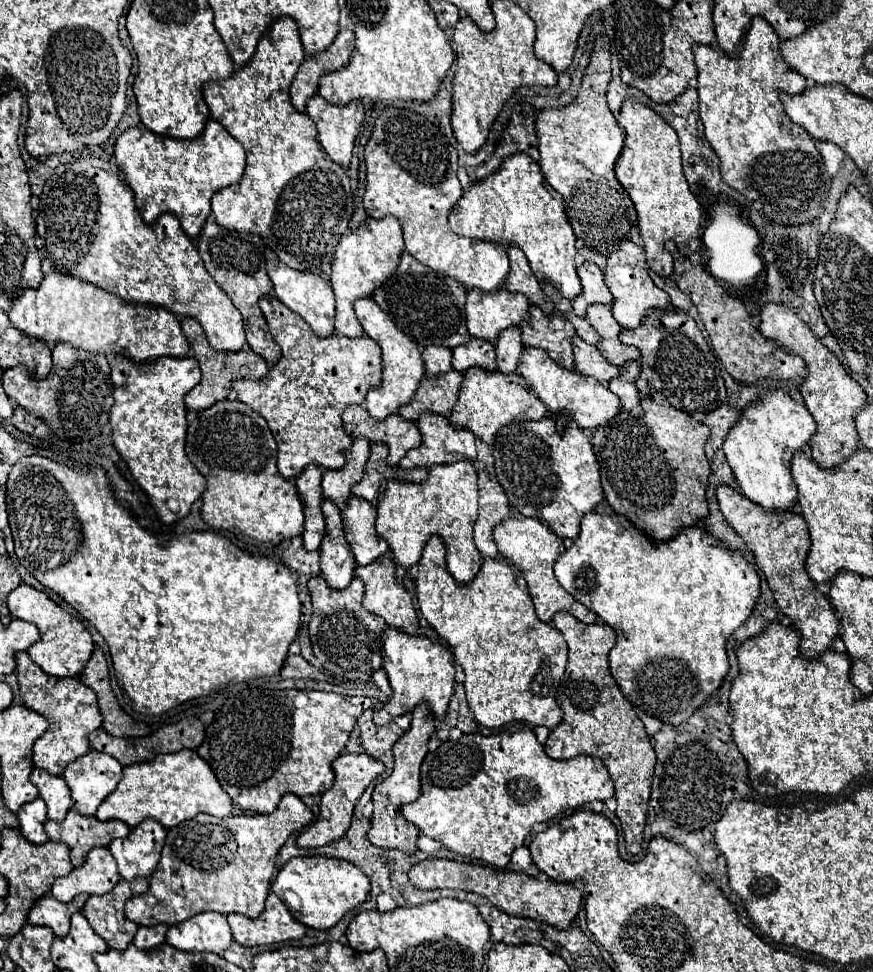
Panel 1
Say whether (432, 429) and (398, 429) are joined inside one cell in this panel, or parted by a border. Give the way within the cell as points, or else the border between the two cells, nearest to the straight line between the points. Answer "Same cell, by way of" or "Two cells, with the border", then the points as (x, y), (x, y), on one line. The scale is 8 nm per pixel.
Two cells, with the border (399, 465), (401, 458), (404, 458), (409, 450), (422, 444), (422, 436), (421, 433), (418, 433), (417, 423)

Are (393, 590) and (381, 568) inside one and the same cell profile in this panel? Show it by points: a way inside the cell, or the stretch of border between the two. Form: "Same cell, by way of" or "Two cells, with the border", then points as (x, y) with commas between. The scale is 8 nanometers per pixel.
Same cell, by way of (387, 579)

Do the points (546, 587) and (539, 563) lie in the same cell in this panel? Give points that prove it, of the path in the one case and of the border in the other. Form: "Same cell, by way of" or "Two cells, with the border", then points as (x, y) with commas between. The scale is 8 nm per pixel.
Same cell, by way of (537, 574)

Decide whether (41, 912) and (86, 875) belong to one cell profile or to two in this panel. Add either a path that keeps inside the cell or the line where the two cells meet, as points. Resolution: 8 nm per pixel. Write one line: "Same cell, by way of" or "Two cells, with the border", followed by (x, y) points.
Two cells, with the border (50, 893), (53, 895), (53, 898), (62, 903), (71, 902), (75, 896), (82, 893), (89, 895)

